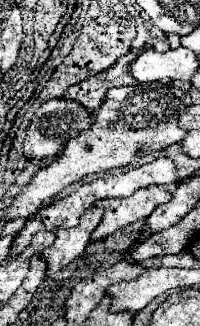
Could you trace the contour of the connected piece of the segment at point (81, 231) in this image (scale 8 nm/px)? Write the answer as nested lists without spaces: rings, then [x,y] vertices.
[[[92,204],[90,208],[84,210],[84,214],[80,216],[80,222],[74,228],[60,228],[56,232],[54,244],[40,252],[44,256],[44,260],[48,262],[48,272],[46,272],[48,276],[58,272],[66,264],[70,264],[76,256],[80,256],[84,252],[86,244],[90,242],[92,230],[102,220],[102,214],[104,214],[104,208]]]

